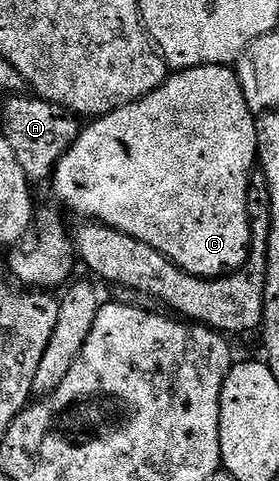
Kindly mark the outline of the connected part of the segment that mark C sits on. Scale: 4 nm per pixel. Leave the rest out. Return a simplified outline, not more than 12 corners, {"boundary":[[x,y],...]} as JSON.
{"boundary":[[175,70],[55,165],[79,210],[188,274],[247,263],[256,115]]}

